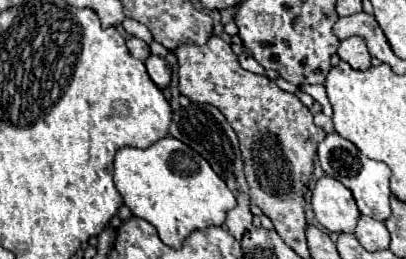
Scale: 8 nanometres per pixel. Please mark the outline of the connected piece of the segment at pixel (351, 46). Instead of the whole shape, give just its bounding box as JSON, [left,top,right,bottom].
[336,36,370,70]

